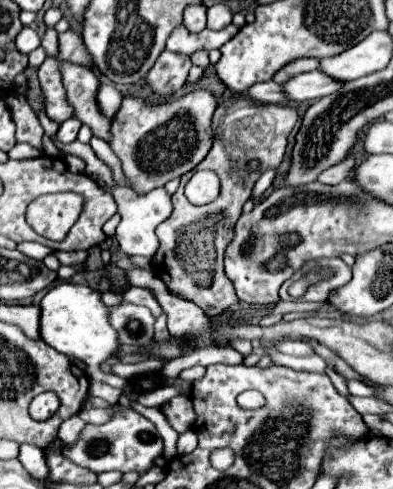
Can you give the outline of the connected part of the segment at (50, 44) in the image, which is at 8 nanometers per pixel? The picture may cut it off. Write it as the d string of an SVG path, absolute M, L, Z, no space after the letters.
M48 27L48 31L46 31L46 35L42 39L42 47L46 51L46 57L54 57L54 53L58 53L58 33L52 27Z

